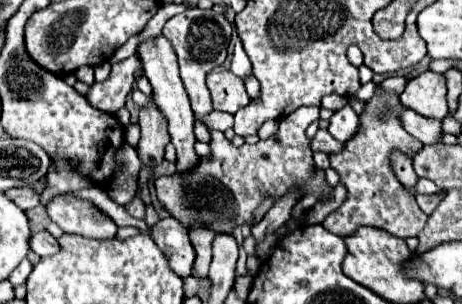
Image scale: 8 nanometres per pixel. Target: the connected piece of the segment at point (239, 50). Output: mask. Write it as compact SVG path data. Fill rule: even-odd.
M241 43L235 45L235 53L233 53L233 61L231 61L231 73L235 73L241 81L251 77L251 61L247 59Z

